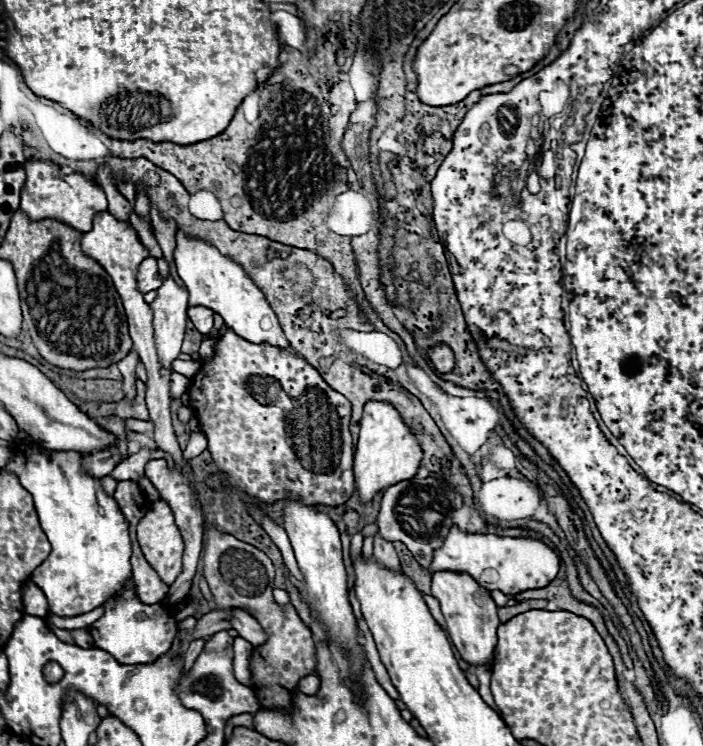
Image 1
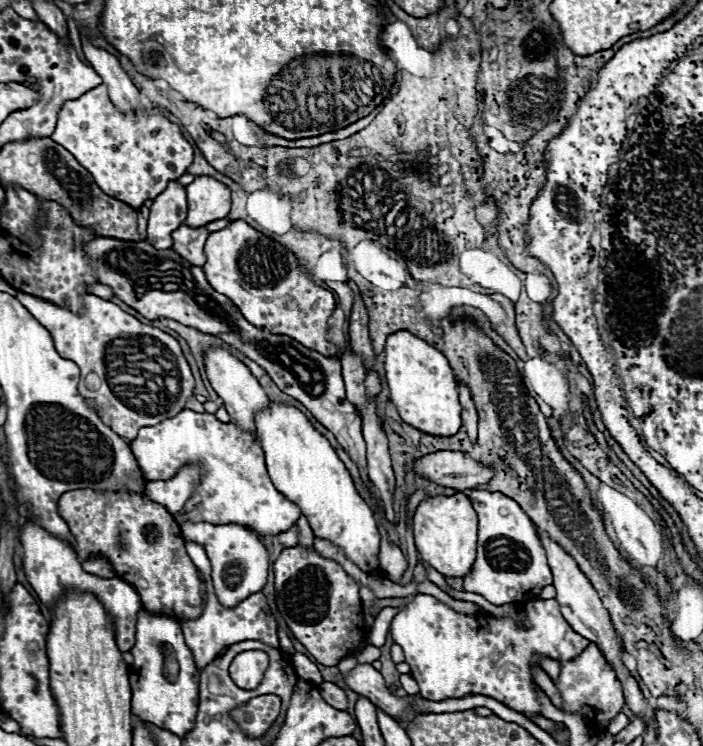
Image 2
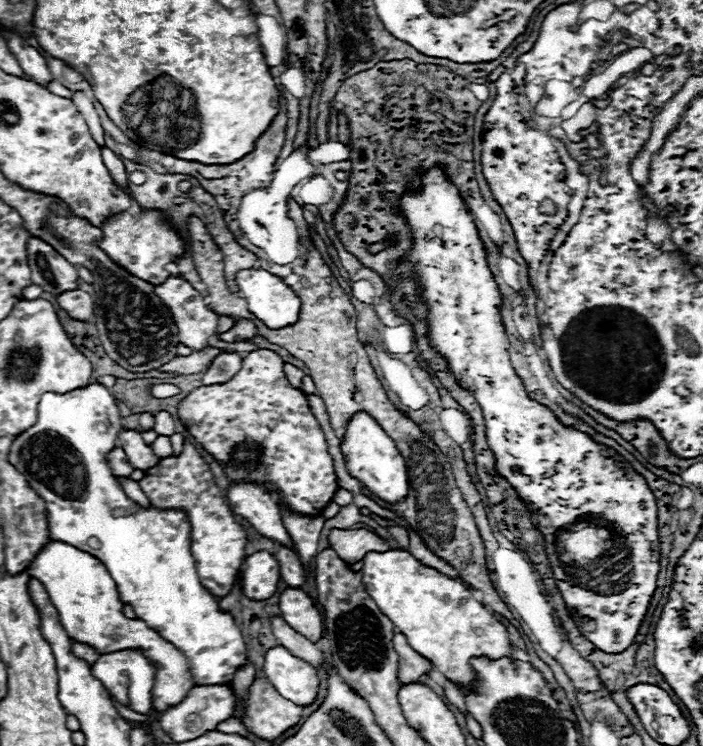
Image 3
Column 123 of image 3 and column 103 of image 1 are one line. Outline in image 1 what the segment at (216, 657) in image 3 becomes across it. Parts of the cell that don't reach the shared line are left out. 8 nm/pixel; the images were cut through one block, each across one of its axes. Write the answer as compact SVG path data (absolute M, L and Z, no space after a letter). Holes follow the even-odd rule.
M36 442L14 444L12 458L2 468L16 474L34 496L40 526L52 544L50 556L32 572L32 582L46 594L50 614L56 616L92 612L132 576L128 522L116 500L102 490L100 480L84 472L82 460L88 456L88 452L46 450Z

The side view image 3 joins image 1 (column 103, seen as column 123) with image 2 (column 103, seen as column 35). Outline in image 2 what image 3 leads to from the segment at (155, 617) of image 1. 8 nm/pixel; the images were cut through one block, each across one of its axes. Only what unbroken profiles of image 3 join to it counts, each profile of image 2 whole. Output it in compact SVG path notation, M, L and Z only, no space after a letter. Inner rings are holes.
M100 556L84 560L84 562L82 562L82 568L84 568L86 572L90 572L90 574L100 576L100 578L114 578L114 576L116 576L116 574L112 572L112 566L108 564L108 560L104 560L104 558L100 558Z

